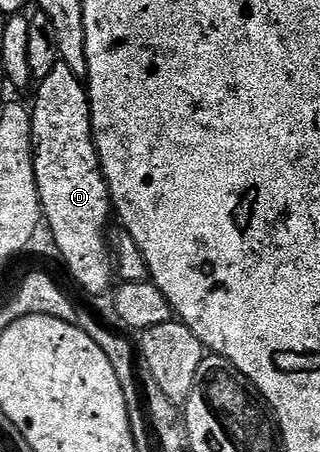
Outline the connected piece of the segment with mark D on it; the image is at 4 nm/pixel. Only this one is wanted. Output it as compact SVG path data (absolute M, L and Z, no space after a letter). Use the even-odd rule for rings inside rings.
M60 61L36 86L37 96L31 104L33 163L43 223L50 227L52 246L57 247L74 281L83 290L101 295L114 286L115 259L107 235L105 239L109 215L111 219L111 200L93 140L89 92L83 80Z

